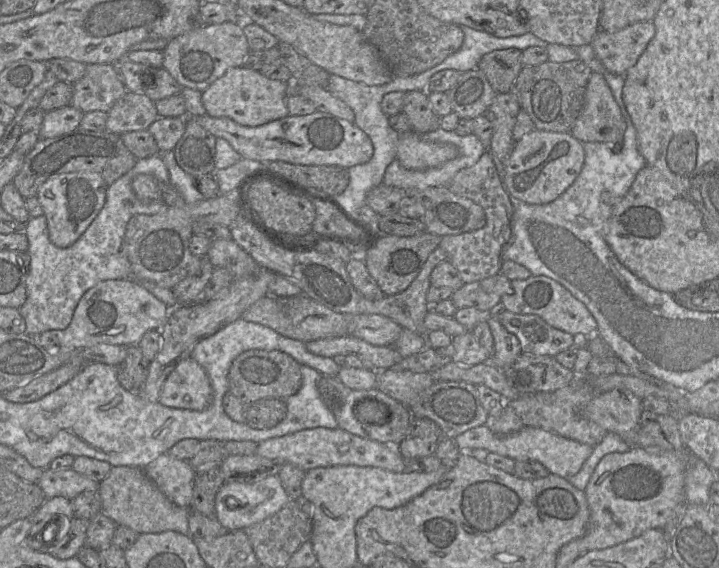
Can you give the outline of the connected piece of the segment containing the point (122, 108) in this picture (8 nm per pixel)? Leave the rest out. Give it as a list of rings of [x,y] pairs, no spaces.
[[[126,92],[107,113],[105,130],[115,134],[147,130],[159,117],[155,103],[143,92]]]

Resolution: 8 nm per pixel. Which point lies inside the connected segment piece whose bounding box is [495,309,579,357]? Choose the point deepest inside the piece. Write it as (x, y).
(536, 337)

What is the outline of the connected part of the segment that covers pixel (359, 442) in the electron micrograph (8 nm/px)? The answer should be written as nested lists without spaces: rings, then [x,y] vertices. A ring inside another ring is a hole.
[[[316,427],[257,443],[256,454],[278,463],[290,463],[308,471],[337,465],[372,466],[400,473],[407,471],[406,463],[396,445],[363,438],[341,428]]]

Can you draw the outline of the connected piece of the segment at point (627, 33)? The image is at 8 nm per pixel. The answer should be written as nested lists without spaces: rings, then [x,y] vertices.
[[[652,21],[636,22],[615,32],[599,30],[590,44],[607,71],[625,75],[637,63],[655,31]]]

